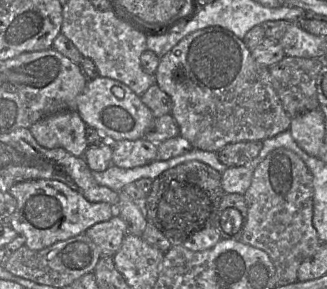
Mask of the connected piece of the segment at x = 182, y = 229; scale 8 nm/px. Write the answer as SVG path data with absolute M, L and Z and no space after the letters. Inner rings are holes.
M191 160L167 169L156 177L142 206L147 222L151 222L171 246L182 246L195 233L213 226L224 194L222 174L201 161Z

